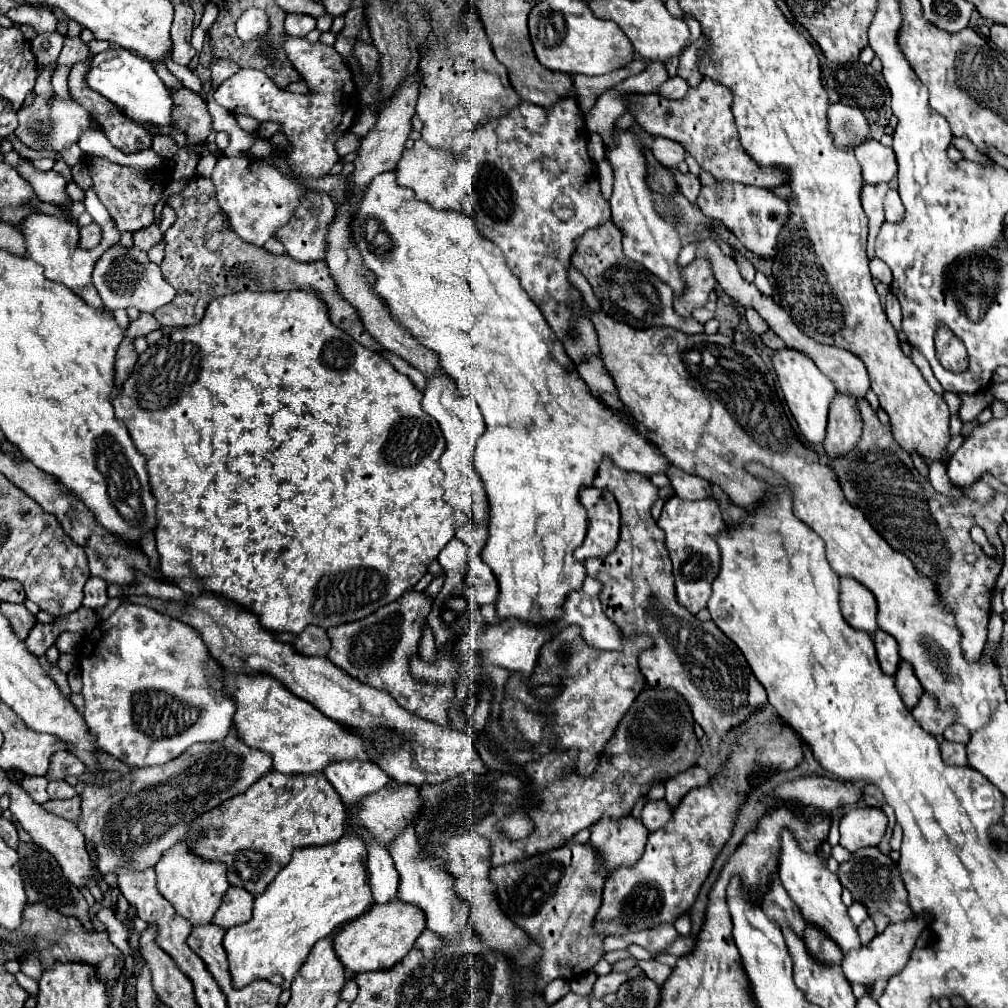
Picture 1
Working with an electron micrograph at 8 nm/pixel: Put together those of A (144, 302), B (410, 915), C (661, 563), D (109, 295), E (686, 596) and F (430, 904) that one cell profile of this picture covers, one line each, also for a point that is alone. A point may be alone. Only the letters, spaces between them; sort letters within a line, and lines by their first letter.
A D
B
C
E
F

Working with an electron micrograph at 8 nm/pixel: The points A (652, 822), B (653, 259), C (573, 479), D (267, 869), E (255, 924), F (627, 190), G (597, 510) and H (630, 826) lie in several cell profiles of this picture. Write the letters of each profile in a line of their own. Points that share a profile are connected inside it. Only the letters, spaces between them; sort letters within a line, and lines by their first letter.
A
B F
C
D
E
G
H

